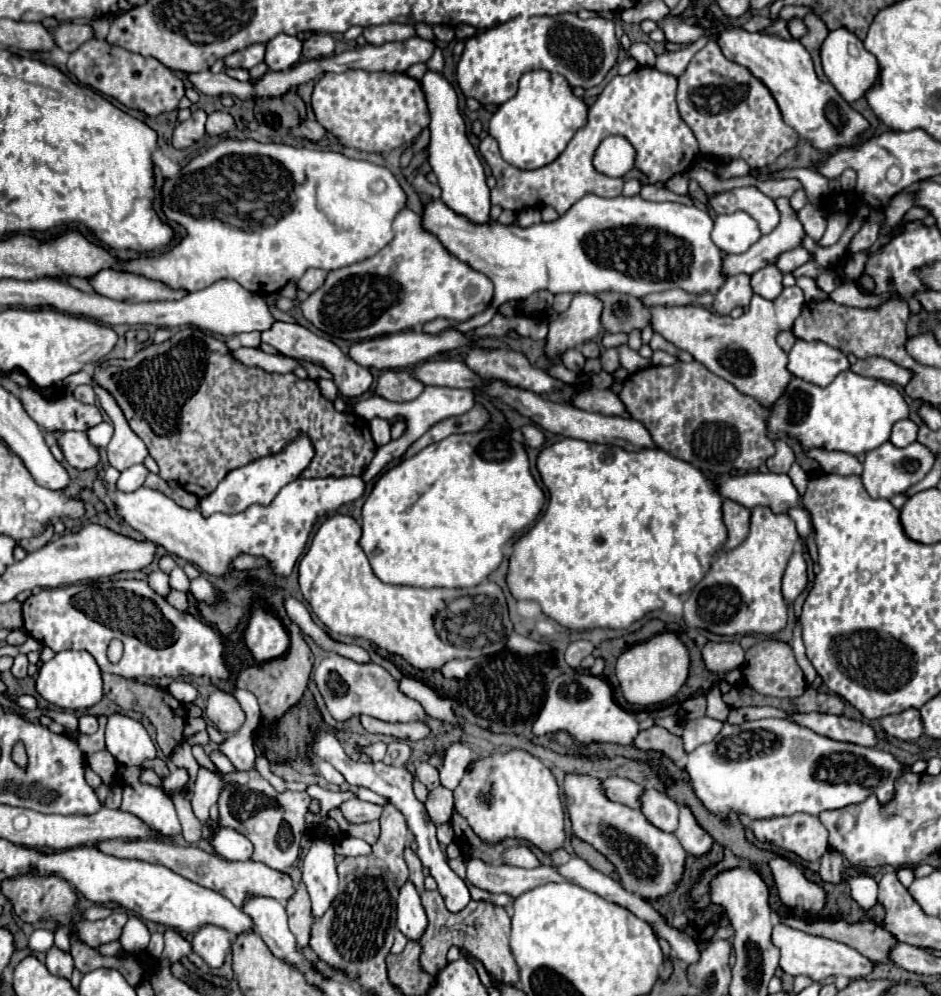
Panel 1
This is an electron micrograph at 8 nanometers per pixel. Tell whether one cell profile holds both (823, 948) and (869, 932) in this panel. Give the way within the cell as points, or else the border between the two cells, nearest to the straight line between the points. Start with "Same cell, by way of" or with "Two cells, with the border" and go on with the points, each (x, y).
Two cells, with the border (778, 921), (793, 929), (800, 929), (811, 935), (844, 943), (859, 951), (861, 955), (876, 962)

